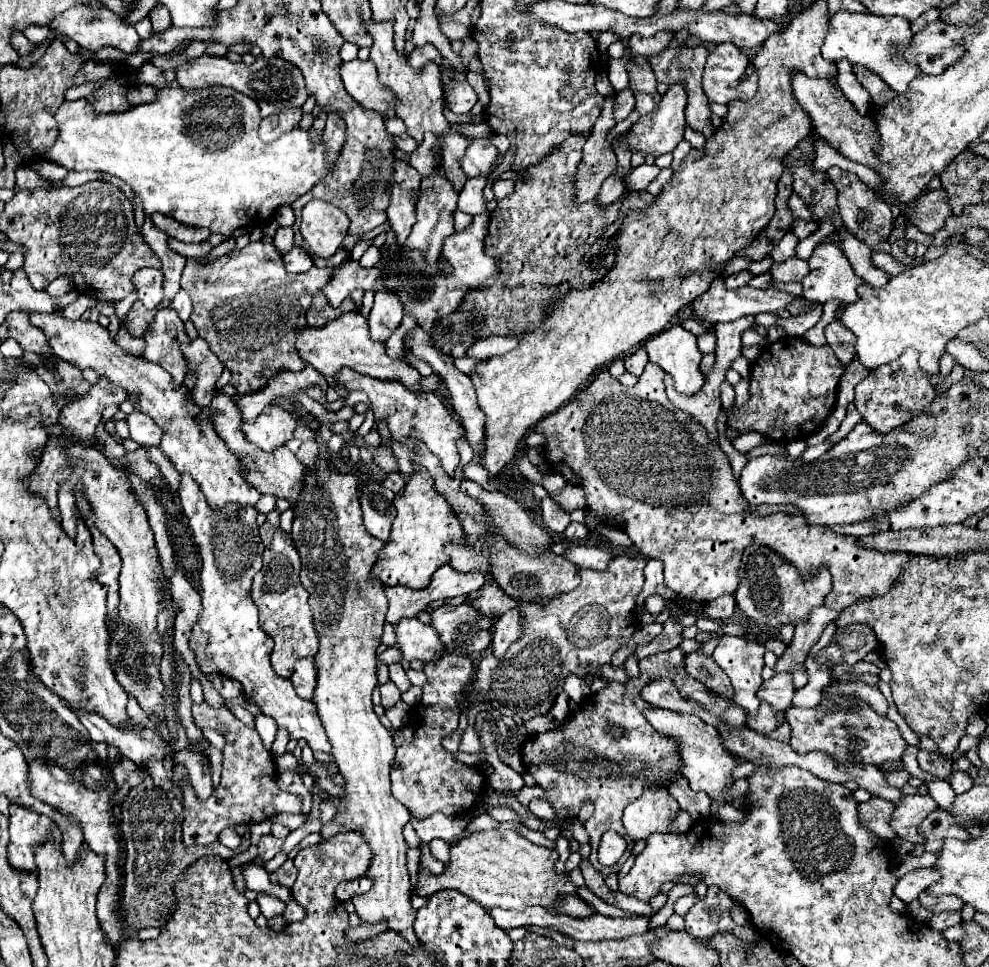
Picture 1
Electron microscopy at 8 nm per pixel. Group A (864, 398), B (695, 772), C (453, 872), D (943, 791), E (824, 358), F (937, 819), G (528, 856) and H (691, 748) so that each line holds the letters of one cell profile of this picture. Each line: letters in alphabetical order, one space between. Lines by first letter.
A
B H
C G
D
E
F

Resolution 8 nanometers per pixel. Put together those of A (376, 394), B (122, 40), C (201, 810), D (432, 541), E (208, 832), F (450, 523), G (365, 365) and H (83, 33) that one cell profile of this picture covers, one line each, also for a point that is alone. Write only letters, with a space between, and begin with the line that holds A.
A
B H
C E
D F
G

